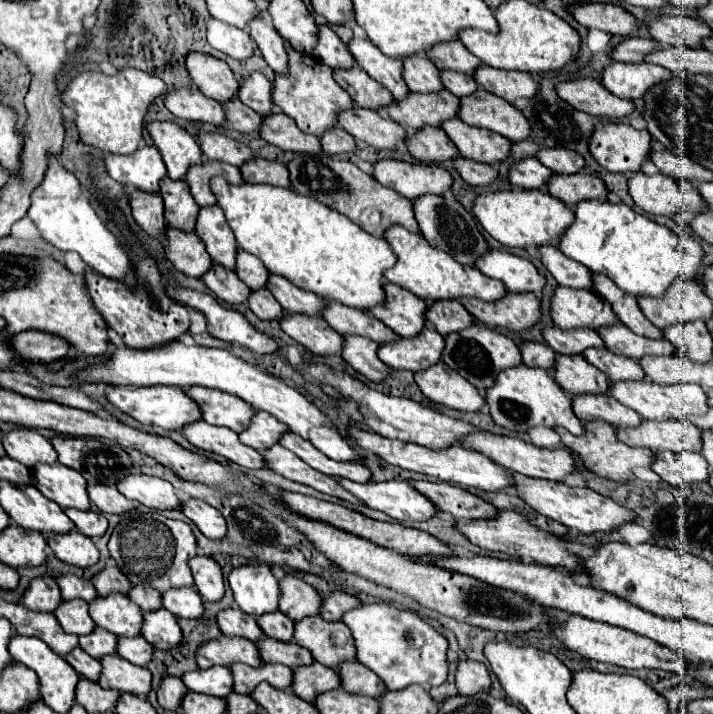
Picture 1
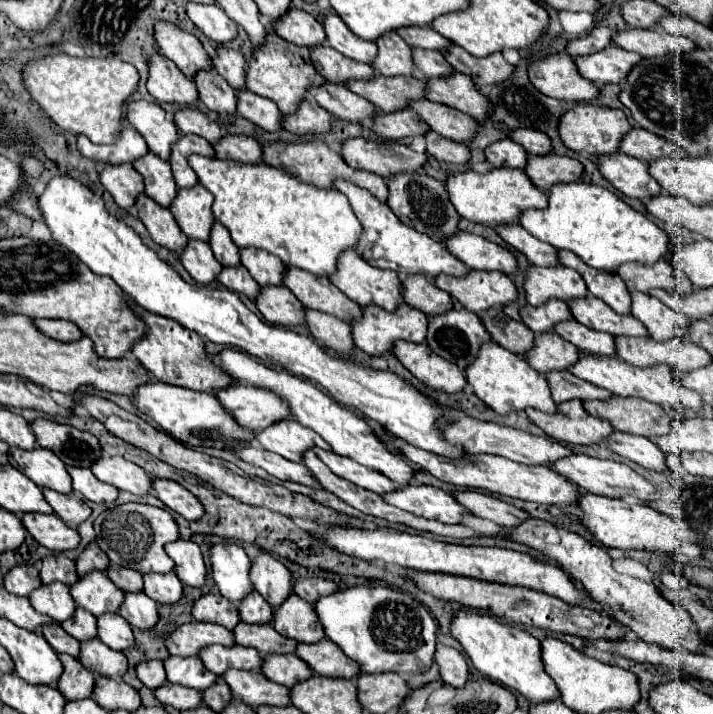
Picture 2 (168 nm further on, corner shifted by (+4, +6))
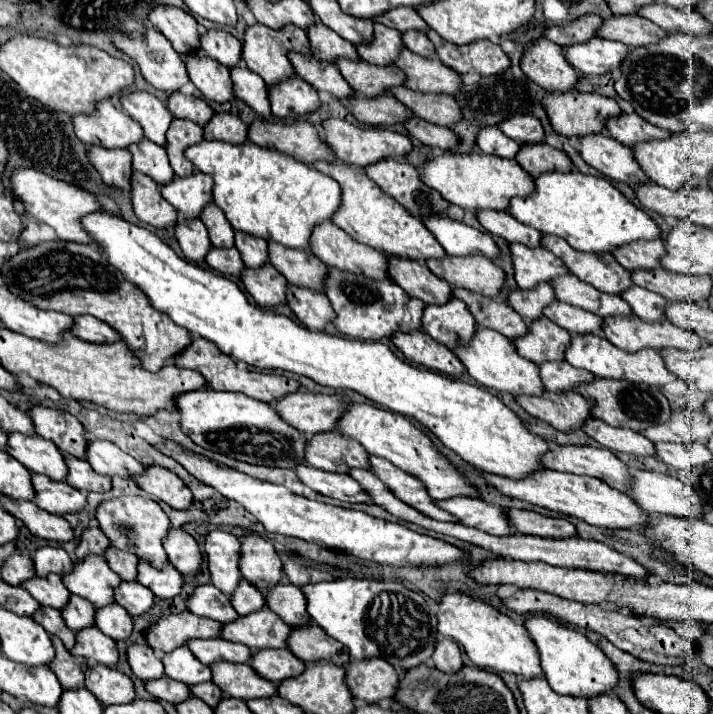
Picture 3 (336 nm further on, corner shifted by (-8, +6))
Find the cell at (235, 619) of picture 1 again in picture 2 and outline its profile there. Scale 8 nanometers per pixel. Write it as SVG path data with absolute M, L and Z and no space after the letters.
M212 592L200 596L194 602L192 616L194 616L194 620L214 622L214 624L220 624L220 626L224 626L228 630L232 630L240 622L238 608L232 602L224 600L224 596L212 594Z

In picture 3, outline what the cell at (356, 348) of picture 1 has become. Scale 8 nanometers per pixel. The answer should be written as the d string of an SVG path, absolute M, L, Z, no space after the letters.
M290 286L288 304L298 316L298 320L310 330L326 332L328 324L332 324L332 320L336 318L336 312L332 312L330 300L320 292L310 292L306 288Z

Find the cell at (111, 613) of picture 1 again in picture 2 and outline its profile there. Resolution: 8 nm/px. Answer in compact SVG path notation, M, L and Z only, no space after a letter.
M88 572L76 584L70 586L70 594L76 606L86 608L90 614L100 616L104 612L116 612L120 608L122 590L108 580L104 572Z

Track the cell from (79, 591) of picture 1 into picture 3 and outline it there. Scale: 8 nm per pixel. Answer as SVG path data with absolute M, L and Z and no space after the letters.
M44 546L34 554L34 568L36 576L44 578L48 574L68 574L74 568L72 558L68 556L66 550L54 548L54 546Z

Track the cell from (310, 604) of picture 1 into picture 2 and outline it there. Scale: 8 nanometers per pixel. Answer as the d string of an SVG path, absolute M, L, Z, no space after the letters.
M260 550L258 556L252 560L250 580L254 590L272 608L282 604L292 594L292 574L266 550Z

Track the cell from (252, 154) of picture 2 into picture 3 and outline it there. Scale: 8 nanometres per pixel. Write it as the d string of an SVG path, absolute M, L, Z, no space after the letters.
M214 114L214 118L204 128L204 138L242 144L248 142L248 126L232 114Z

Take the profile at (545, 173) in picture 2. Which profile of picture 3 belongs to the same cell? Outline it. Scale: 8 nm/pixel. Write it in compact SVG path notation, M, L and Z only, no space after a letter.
M524 144L516 162L532 176L538 178L546 172L572 172L572 160L566 152L544 144Z

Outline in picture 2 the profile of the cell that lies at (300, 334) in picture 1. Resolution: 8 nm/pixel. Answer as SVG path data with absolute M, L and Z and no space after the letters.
M282 284L260 286L254 304L258 312L264 316L264 320L268 320L270 324L280 324L280 326L304 324L304 306Z

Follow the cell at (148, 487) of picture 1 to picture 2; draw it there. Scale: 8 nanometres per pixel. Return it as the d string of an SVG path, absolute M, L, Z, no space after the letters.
M100 456L92 462L90 470L98 480L112 484L118 490L132 494L148 494L152 490L152 478L146 470L122 456Z

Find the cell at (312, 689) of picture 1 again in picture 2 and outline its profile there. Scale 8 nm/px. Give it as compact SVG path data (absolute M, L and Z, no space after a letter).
M266 654L262 662L262 674L272 682L290 688L290 684L310 678L312 670L296 654Z

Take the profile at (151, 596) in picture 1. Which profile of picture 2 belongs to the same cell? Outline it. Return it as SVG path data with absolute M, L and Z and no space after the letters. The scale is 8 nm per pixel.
M110 564L106 574L124 592L138 592L138 590L142 590L142 574L132 570L132 568L116 568L116 566Z

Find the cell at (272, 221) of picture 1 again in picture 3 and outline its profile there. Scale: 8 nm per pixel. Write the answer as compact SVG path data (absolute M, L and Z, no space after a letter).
M200 142L186 150L186 158L214 180L214 204L222 208L234 230L280 242L286 248L310 250L314 226L332 216L340 208L342 192L336 180L324 176L286 154L260 148L258 144L226 144Z

